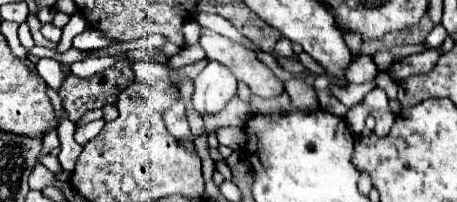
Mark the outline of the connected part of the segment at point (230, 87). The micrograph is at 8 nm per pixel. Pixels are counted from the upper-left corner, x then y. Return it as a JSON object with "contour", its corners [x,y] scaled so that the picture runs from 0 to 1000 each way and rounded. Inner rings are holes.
{"contour":[[[455,297],[451,337],[425,396],[420,515],[433,564],[468,564],[495,525],[495,505],[516,465],[516,386],[477,307]]]}

